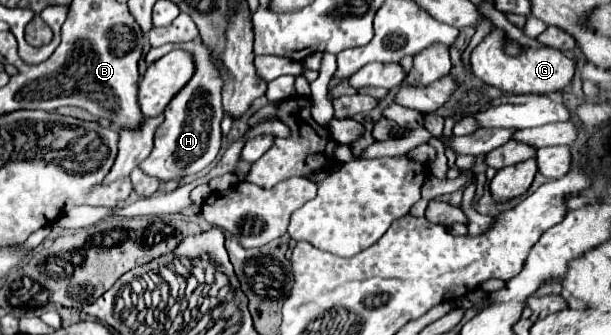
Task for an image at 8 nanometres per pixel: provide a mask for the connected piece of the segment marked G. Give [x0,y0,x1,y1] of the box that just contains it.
[471,28,573,94]

